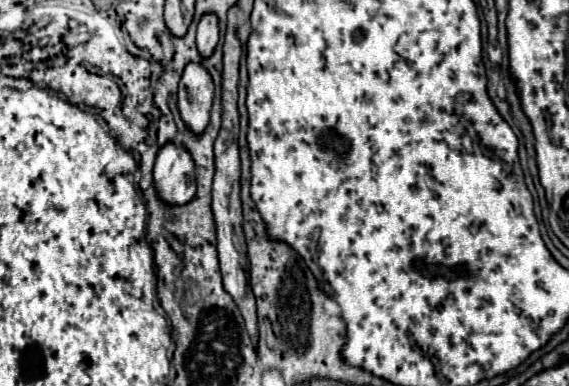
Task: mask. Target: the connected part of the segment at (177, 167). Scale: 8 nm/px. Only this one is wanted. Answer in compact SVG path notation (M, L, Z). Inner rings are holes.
M167 143L157 155L153 181L163 203L189 203L195 197L195 165L191 155L183 147Z

